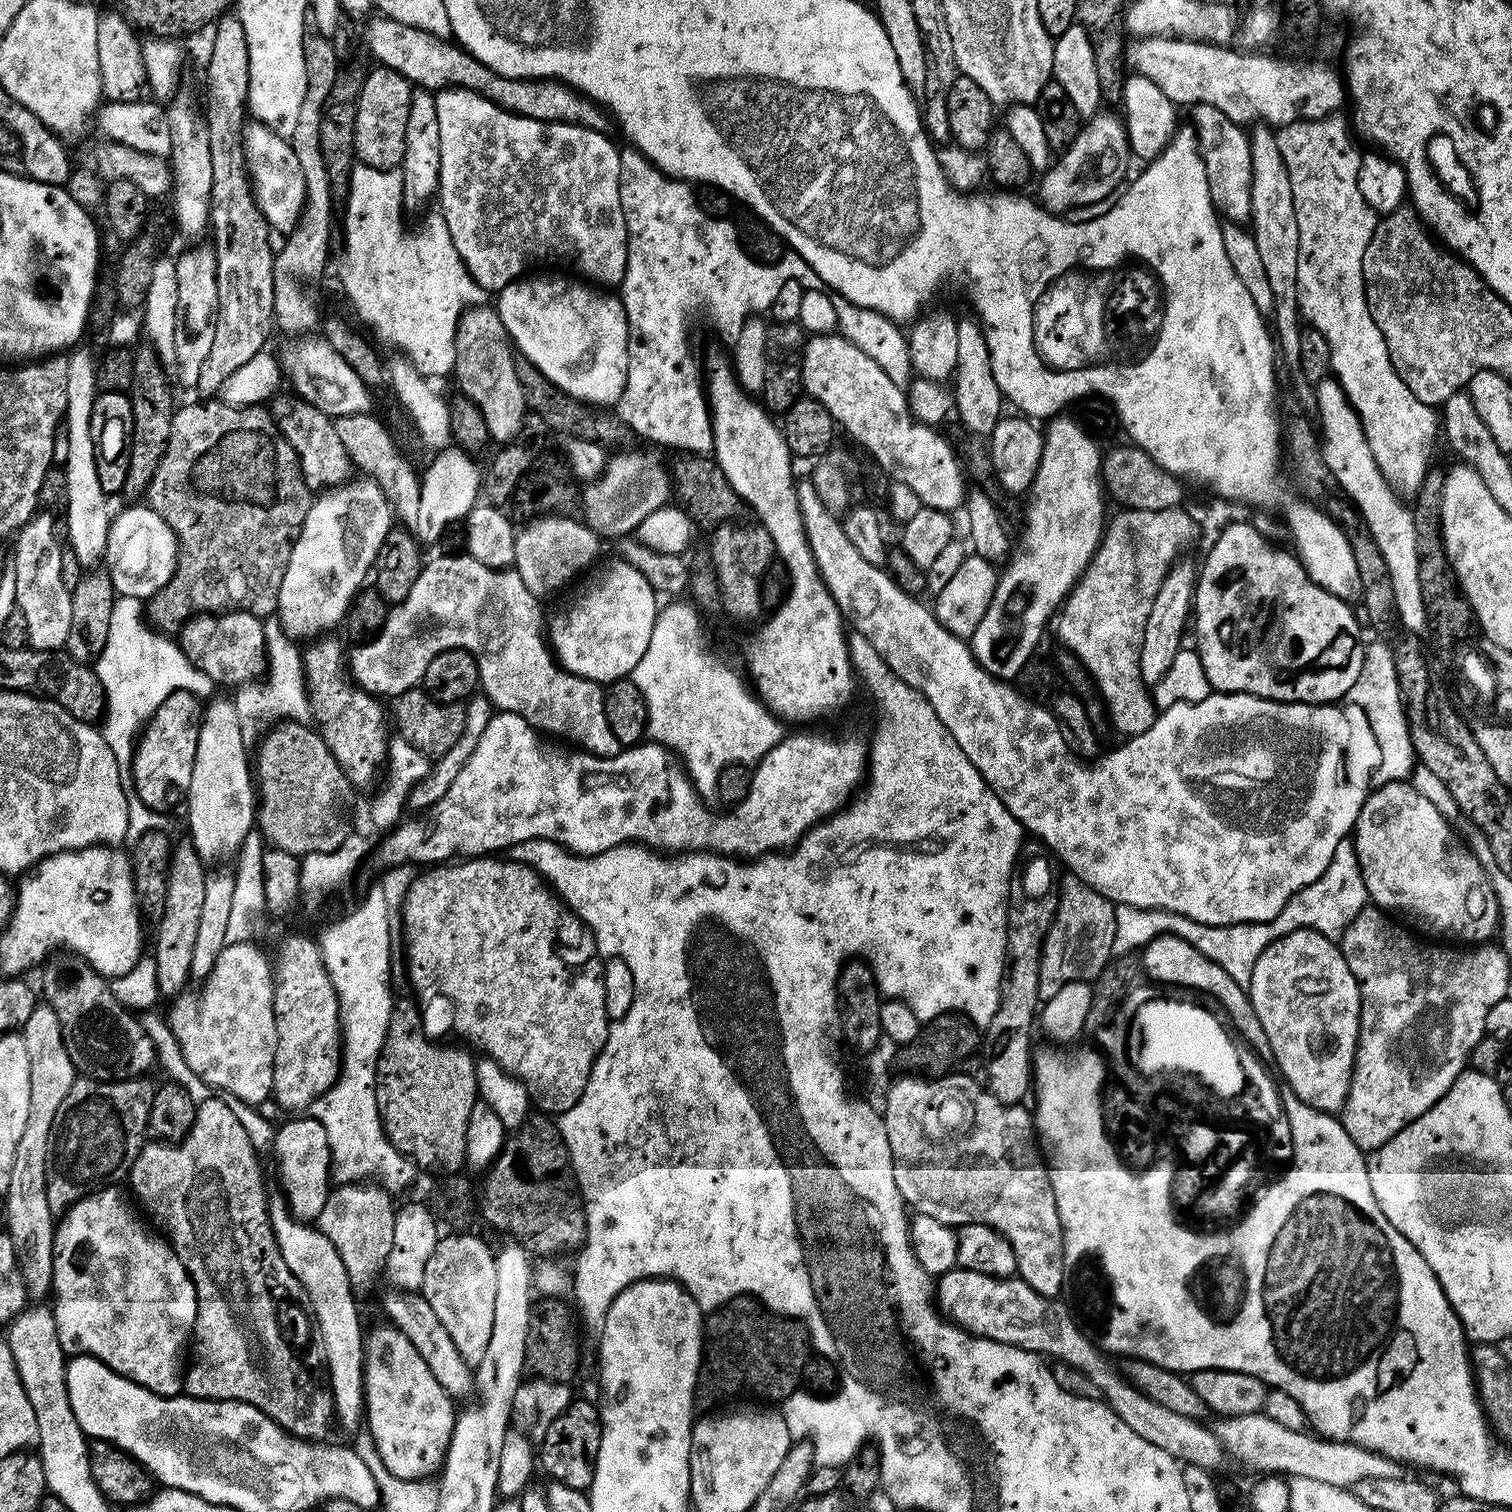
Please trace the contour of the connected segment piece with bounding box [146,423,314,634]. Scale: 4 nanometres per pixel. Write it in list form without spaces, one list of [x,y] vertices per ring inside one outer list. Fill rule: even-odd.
[[[276,423],[270,430],[246,430],[246,428],[238,428],[232,434],[228,434],[223,442],[218,442],[218,446],[206,454],[202,454],[198,458],[198,470],[194,472],[194,488],[156,488],[156,492],[146,493],[147,503],[151,509],[161,516],[162,519],[172,527],[176,532],[176,537],[179,540],[179,564],[176,568],[176,573],[173,580],[165,586],[160,593],[158,593],[146,604],[146,616],[149,621],[161,633],[172,634],[176,627],[179,629],[181,626],[187,625],[197,614],[227,614],[248,612],[250,615],[259,618],[271,617],[278,609],[278,594],[282,588],[282,578],[286,578],[286,566],[290,566],[290,554],[294,554],[294,546],[296,539],[302,534],[302,530],[306,526],[306,518],[310,514],[314,503],[314,494],[307,488],[306,482],[303,480],[303,472],[300,469],[300,460],[298,453],[295,452],[294,446],[285,438],[283,433],[280,432],[280,427]],[[248,434],[264,434],[266,438],[270,438],[272,442],[272,480],[270,482],[272,488],[238,488],[236,484],[246,484],[246,478],[252,478],[252,468],[242,468],[242,474],[236,474],[236,462],[240,462],[240,448],[234,446],[238,444],[238,436],[248,436]]]

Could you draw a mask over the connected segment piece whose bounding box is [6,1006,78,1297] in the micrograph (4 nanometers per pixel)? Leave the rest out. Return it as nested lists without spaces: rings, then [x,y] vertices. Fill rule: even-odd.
[[[38,1006],[34,1014],[30,1014],[30,1022],[26,1022],[22,1029],[26,1042],[26,1050],[32,1048],[28,1055],[32,1063],[32,1089],[30,1090],[30,1114],[23,1121],[24,1133],[16,1147],[16,1161],[10,1165],[12,1177],[8,1180],[8,1229],[7,1235],[11,1237],[18,1257],[19,1267],[22,1269],[26,1287],[33,1297],[49,1295],[52,1286],[53,1246],[56,1241],[54,1213],[48,1201],[48,1181],[50,1179],[50,1141],[54,1136],[58,1106],[66,1102],[66,1094],[76,1085],[78,1073],[76,1067],[70,1062],[70,1054],[64,1045],[64,1027],[60,1024],[60,1015],[50,1006]]]

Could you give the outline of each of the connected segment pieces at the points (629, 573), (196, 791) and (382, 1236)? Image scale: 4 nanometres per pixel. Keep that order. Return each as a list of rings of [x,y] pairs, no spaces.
[[[615,563],[602,569],[600,576],[594,577],[573,598],[572,605],[561,616],[550,620],[550,647],[560,667],[573,672],[575,676],[581,676],[584,680],[593,680],[601,686],[615,684],[618,680],[631,677],[638,662],[646,656],[658,615],[658,595],[647,578],[626,563]]]
[[[228,698],[228,700],[216,700],[212,705],[205,707],[202,712],[202,719],[200,722],[200,737],[198,738],[198,750],[194,758],[194,776],[190,778],[190,790],[188,791],[188,798],[186,801],[186,809],[188,808],[188,824],[192,827],[192,836],[190,836],[191,843],[196,845],[196,852],[199,854],[201,861],[206,858],[216,856],[216,852],[228,852],[228,848],[235,848],[240,852],[243,844],[247,840],[247,836],[257,827],[258,824],[258,794],[254,789],[253,771],[250,769],[250,756],[248,760],[248,748],[244,745],[244,725],[242,719],[238,716],[235,699]]]
[[[375,1183],[352,1184],[333,1191],[329,1195],[328,1204],[319,1216],[318,1229],[337,1248],[353,1285],[368,1284],[379,1272],[381,1275],[387,1269],[388,1259],[390,1259],[394,1248],[395,1220],[398,1211],[397,1205],[392,1205],[392,1201],[394,1201],[393,1197]]]

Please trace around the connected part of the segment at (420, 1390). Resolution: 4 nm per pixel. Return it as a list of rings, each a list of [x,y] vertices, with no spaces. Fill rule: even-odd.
[[[395,1326],[376,1328],[366,1336],[364,1346],[364,1393],[367,1396],[366,1428],[372,1431],[372,1440],[380,1451],[383,1467],[399,1480],[427,1481],[439,1473],[448,1457],[458,1417],[453,1398],[438,1384],[428,1363],[409,1338]]]

